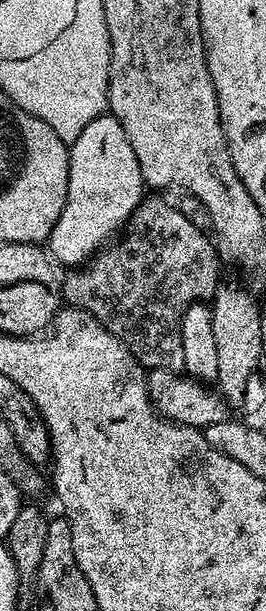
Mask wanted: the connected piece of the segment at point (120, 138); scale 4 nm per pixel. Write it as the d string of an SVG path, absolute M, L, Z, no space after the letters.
M109 112L102 113L80 132L80 136L70 146L68 196L60 212L60 220L56 220L56 228L52 228L48 239L48 250L53 261L58 264L63 262L66 268L77 268L89 262L97 251L107 245L125 227L126 221L140 205L143 197L144 183L140 164L136 160L136 152L132 152L132 144L120 120L116 120Z

